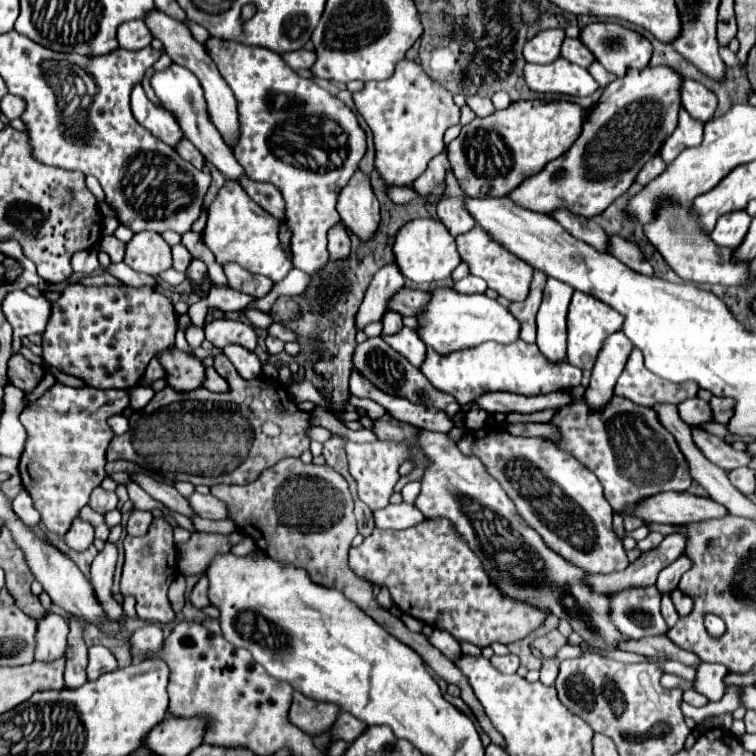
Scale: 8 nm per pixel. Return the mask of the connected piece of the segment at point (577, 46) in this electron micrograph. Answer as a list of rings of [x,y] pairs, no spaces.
[[[570,37],[564,39],[564,45],[562,45],[560,55],[564,59],[580,65],[580,67],[588,67],[594,61],[594,55],[582,45],[582,41],[580,39],[570,39]]]

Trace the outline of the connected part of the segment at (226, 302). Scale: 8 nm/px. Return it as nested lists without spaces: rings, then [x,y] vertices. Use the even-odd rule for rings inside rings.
[[[212,287],[206,301],[210,307],[218,307],[220,311],[242,311],[248,303],[254,301],[254,297],[226,287]]]

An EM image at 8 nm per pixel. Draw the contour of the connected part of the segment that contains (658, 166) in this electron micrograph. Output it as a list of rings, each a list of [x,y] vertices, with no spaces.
[[[656,155],[656,157],[652,157],[652,159],[640,169],[640,173],[638,173],[638,177],[636,177],[636,183],[648,185],[648,181],[656,179],[662,171],[664,171],[664,163],[662,163],[660,155]]]

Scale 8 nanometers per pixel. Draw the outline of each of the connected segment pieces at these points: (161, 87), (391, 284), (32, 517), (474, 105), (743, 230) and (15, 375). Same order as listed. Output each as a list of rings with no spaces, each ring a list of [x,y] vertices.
[[[172,63],[168,69],[154,73],[154,77],[152,77],[150,83],[152,83],[154,93],[162,101],[162,107],[168,109],[178,119],[178,123],[180,123],[180,127],[184,131],[184,137],[188,137],[200,149],[200,153],[206,157],[206,161],[212,163],[224,177],[228,177],[232,181],[240,181],[244,177],[244,169],[236,161],[236,157],[230,151],[230,147],[224,143],[224,139],[218,133],[218,129],[214,127],[214,123],[208,119],[204,91],[202,91],[202,85],[196,79],[196,75],[190,73],[188,69]]]
[[[388,263],[384,265],[372,279],[366,297],[360,305],[358,317],[356,317],[356,325],[358,329],[364,329],[364,325],[372,323],[372,321],[380,321],[384,311],[386,311],[386,303],[388,299],[400,289],[404,287],[404,275],[400,273],[400,269],[396,267],[396,263]]]
[[[20,491],[20,495],[14,499],[12,509],[16,511],[16,515],[26,523],[26,525],[38,525],[40,523],[40,513],[34,509],[32,499],[26,491]]]
[[[468,95],[466,97],[466,105],[478,115],[478,117],[488,117],[492,115],[496,109],[490,101],[490,97],[480,97],[480,95]]]
[[[732,211],[718,219],[710,237],[720,247],[740,247],[740,243],[744,241],[744,235],[748,233],[750,221],[752,217],[746,211]]]
[[[14,353],[8,363],[8,377],[14,387],[22,389],[24,393],[30,393],[44,377],[44,369],[36,363],[30,363],[20,353]]]

